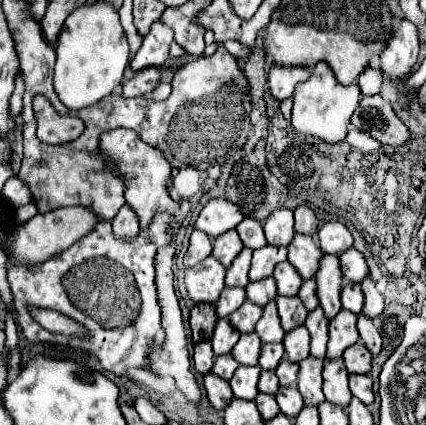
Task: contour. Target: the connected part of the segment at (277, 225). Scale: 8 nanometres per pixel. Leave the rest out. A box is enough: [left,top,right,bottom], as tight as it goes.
[265,209,293,247]

